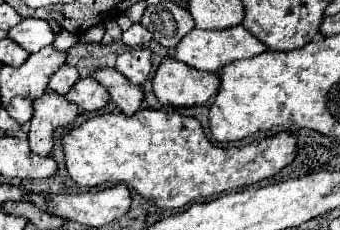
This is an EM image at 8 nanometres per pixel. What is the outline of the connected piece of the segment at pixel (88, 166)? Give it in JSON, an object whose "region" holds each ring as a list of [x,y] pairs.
{"region":[[[143,108],[133,116],[99,114],[61,136],[67,172],[79,186],[125,184],[159,208],[185,208],[221,192],[275,176],[295,158],[295,136],[279,132],[245,146],[219,148],[203,134],[199,120],[175,112]]]}

